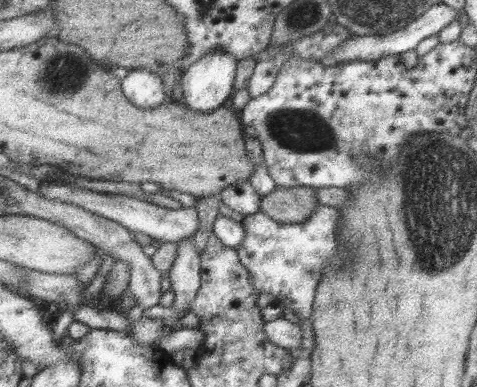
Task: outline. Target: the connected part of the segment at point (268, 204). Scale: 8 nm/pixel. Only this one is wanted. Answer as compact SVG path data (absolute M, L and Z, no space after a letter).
M275 185L267 195L259 197L259 212L282 224L300 224L308 216L312 216L314 208L318 208L318 204L315 199L315 190L310 187Z

